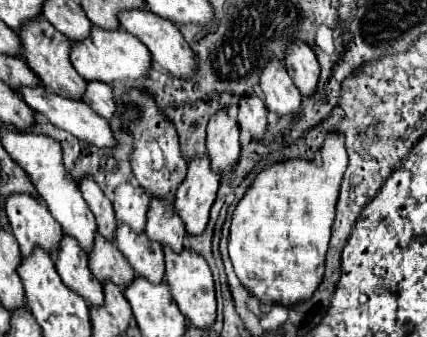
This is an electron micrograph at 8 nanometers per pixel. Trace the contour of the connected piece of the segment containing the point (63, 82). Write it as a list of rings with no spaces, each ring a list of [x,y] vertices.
[[[38,17],[32,23],[26,23],[18,35],[22,39],[22,55],[24,55],[26,63],[30,65],[30,69],[40,77],[44,87],[48,87],[50,91],[54,91],[58,95],[64,95],[66,99],[82,101],[88,81],[84,81],[78,75],[78,71],[72,67],[72,61],[70,61],[72,41],[66,35],[62,35],[60,31],[56,31],[44,17]]]

